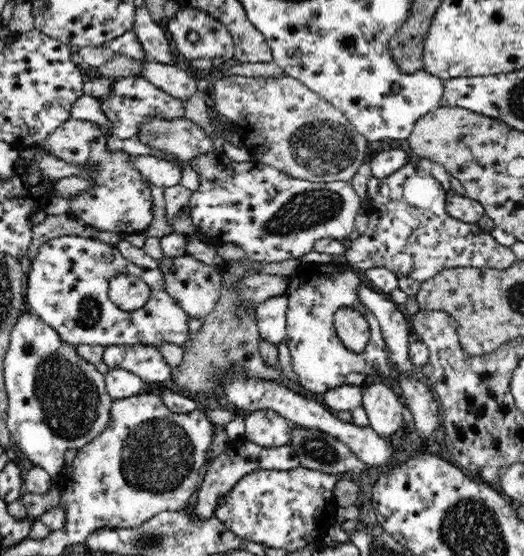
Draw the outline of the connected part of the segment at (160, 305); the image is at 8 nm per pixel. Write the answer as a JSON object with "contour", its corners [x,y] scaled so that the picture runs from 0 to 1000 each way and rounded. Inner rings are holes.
{"contour":[[[120,423],[82,437],[67,468],[50,480],[48,554],[113,599],[130,621],[260,621],[303,622],[332,617],[351,628],[361,615],[361,567],[313,518],[305,484],[269,484],[212,437],[179,428]],[[240,493],[271,500],[286,516],[284,541],[267,556],[229,556],[208,536],[208,505]]]}

